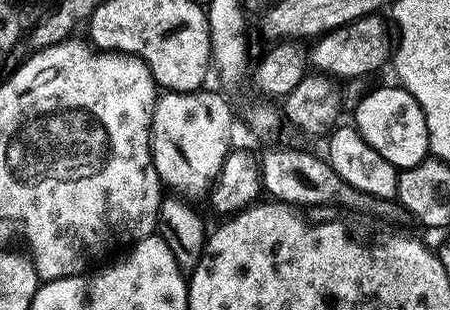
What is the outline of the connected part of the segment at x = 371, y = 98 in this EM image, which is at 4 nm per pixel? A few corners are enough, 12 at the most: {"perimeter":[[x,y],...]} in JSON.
{"perimeter":[[392,85],[365,94],[353,124],[402,171],[427,160],[423,108]]}

